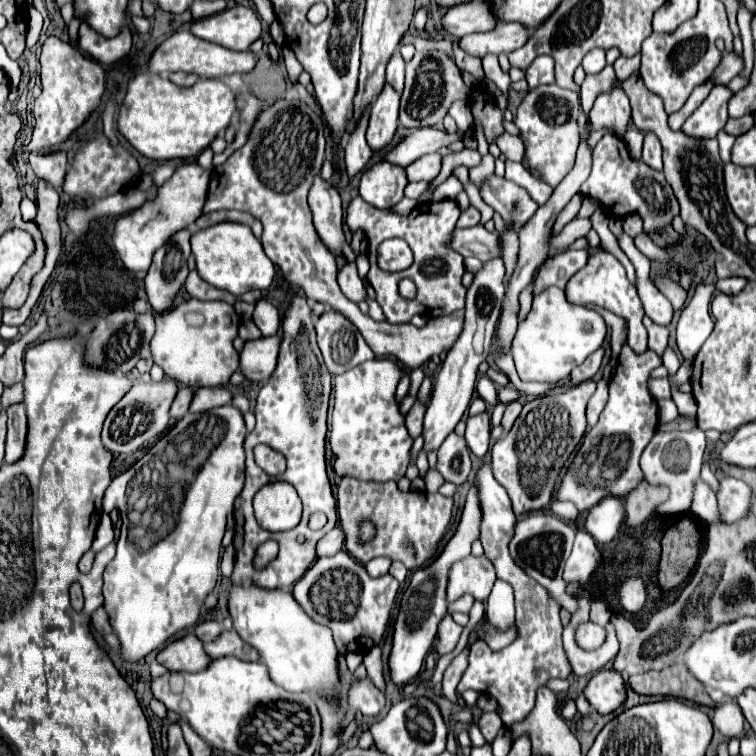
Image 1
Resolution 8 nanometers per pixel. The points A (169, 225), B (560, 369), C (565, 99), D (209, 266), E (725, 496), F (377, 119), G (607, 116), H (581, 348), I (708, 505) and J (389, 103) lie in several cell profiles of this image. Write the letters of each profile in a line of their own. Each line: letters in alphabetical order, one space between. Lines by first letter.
A
B H
C
D
E
F J
G
I

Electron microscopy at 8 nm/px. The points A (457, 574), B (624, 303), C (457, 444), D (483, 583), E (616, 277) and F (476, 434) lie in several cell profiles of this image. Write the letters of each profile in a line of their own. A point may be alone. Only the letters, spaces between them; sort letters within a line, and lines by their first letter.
A D
B E
C
F

